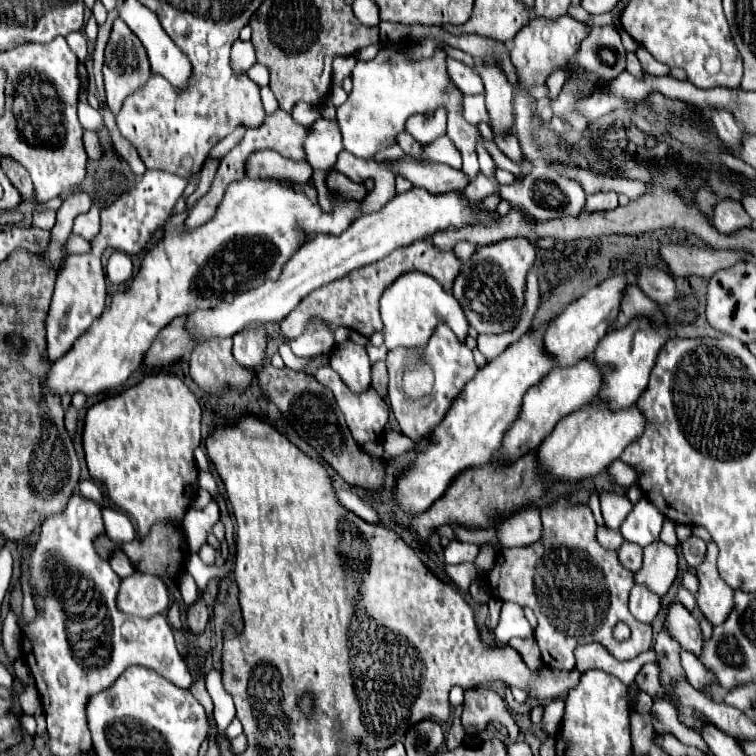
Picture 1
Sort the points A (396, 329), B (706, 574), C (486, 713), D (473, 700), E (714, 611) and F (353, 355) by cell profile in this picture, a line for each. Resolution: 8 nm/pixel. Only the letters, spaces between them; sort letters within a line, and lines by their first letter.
A
B E
C D
F

